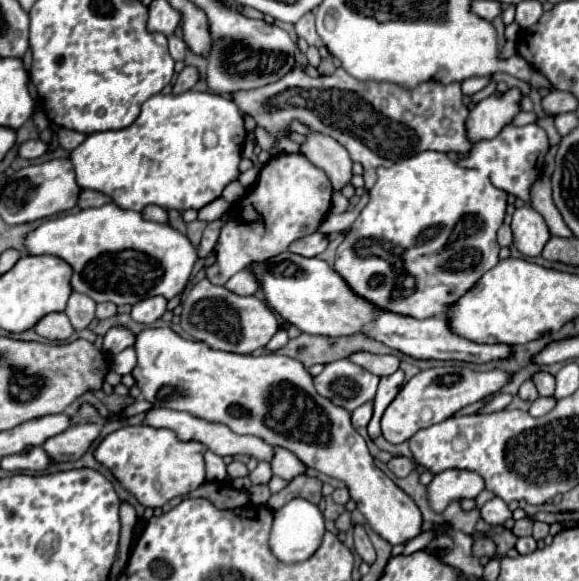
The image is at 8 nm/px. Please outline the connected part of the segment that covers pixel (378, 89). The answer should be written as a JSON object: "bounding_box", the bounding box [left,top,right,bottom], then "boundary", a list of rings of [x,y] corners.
{"bounding_box":[230,68,472,190],"boundary":[[[294,68],[274,84],[256,90],[238,90],[232,92],[230,98],[242,114],[254,118],[256,126],[268,130],[274,138],[286,138],[292,120],[300,120],[312,130],[332,136],[350,152],[354,162],[364,166],[366,190],[376,184],[378,166],[392,166],[424,150],[456,154],[468,154],[472,150],[466,132],[468,108],[462,104],[460,84],[440,84],[430,80],[408,92],[390,82],[370,82],[368,86],[342,68],[332,76],[318,78]]]}

